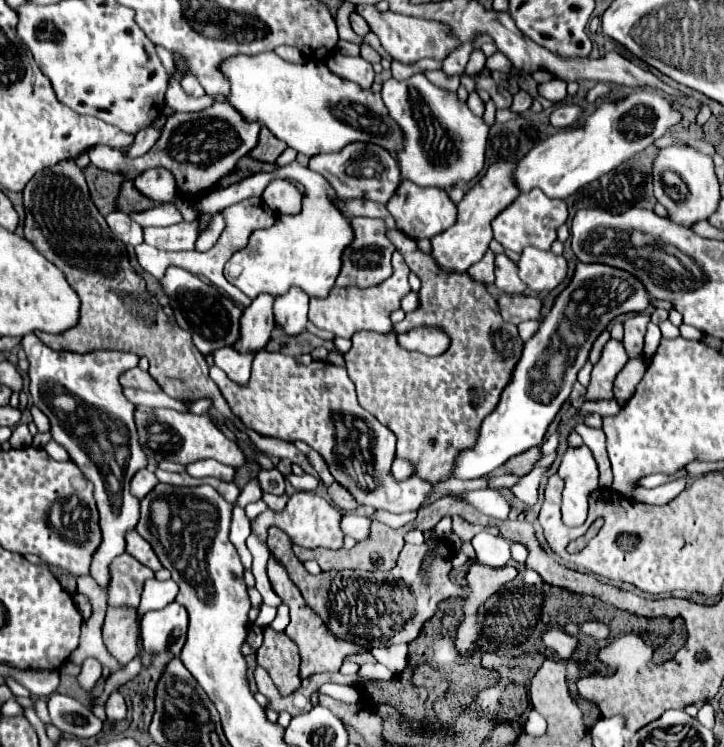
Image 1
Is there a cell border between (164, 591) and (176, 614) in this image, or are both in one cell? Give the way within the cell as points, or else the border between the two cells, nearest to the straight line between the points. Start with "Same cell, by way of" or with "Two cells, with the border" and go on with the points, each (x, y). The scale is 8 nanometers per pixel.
Two cells, with the border (140, 625), (143, 616), (147, 612), (149, 612), (149, 610), (158, 610), (161, 608), (165, 608), (167, 604), (176, 601)

